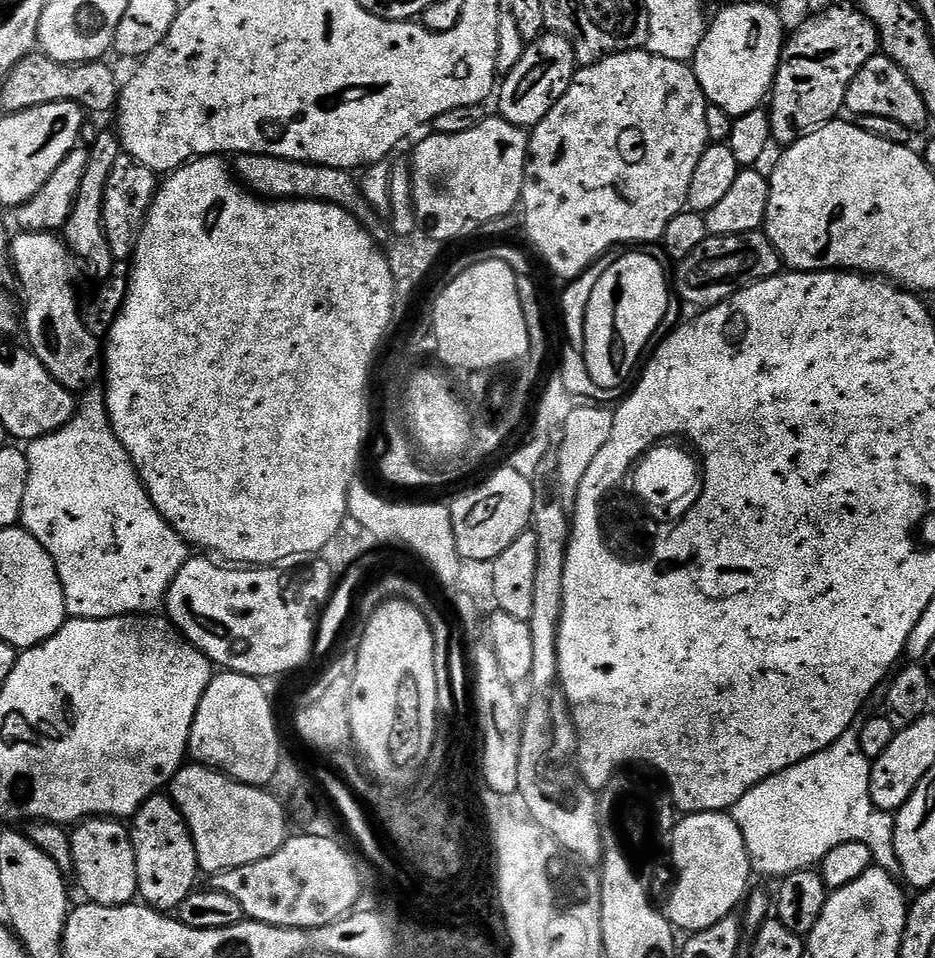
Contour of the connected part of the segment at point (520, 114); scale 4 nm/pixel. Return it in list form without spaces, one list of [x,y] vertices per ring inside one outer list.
[[[545,34],[531,41],[525,47],[518,64],[499,81],[499,115],[506,122],[519,128],[525,130],[535,128],[538,122],[542,122],[542,118],[546,118],[546,114],[550,114],[550,110],[554,110],[558,98],[566,94],[577,71],[576,55],[566,37]]]

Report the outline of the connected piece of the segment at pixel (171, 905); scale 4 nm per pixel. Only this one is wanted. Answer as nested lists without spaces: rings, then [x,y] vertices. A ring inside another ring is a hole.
[[[157,794],[149,798],[138,809],[136,815],[131,817],[130,831],[134,846],[134,858],[138,866],[139,899],[152,908],[157,908],[160,912],[171,913],[173,910],[179,909],[180,904],[186,902],[186,898],[197,887],[196,876],[199,877],[201,871],[188,824],[184,820],[183,814],[178,810],[176,803],[172,801],[171,795]]]

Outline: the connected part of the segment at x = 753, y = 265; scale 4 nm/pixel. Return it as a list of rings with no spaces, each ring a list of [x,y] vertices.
[[[763,231],[734,234],[733,236],[709,235],[694,254],[675,265],[674,292],[696,310],[712,308],[736,292],[749,288],[771,276],[778,276],[782,271],[782,261],[778,250],[768,241]]]

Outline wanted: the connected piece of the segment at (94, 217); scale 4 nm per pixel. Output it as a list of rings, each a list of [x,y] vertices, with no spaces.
[[[115,131],[102,133],[93,144],[90,144],[86,175],[82,178],[82,186],[79,187],[74,210],[62,230],[62,239],[77,261],[92,260],[93,266],[104,278],[113,275],[114,261],[104,233],[102,210],[106,202],[106,182],[110,182],[110,170],[114,170],[114,162],[118,162],[121,155],[120,137]]]

